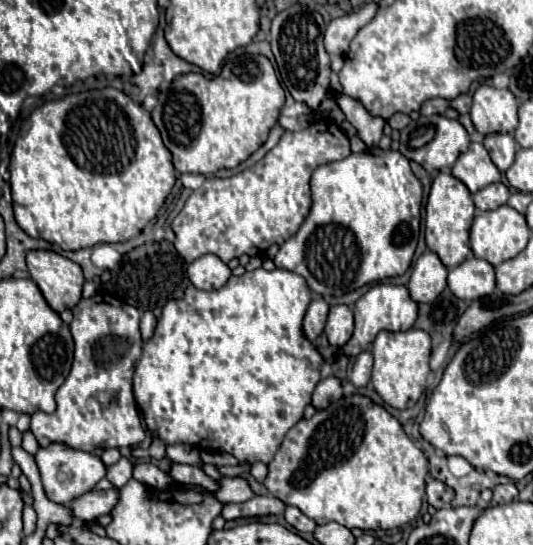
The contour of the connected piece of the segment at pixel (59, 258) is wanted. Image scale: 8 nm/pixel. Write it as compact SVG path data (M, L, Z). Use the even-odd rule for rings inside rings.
M35 249L27 253L27 269L31 279L39 285L45 301L57 311L73 309L81 299L83 271L71 259L55 253Z

